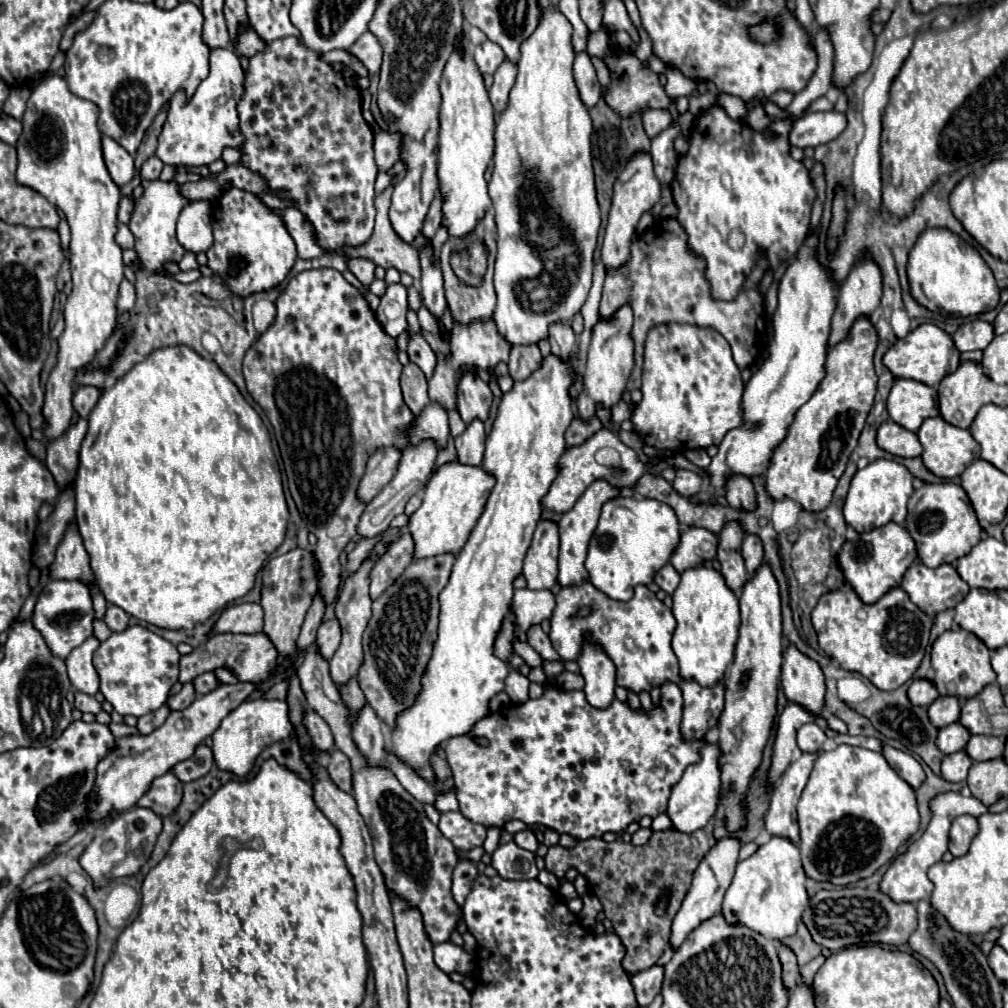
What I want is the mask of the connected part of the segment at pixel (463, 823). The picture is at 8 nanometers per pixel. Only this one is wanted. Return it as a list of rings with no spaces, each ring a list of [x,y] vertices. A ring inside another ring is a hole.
[[[460,811],[442,813],[438,829],[446,839],[454,843],[458,851],[470,851],[474,847],[480,847],[486,839],[486,827],[480,827],[480,823],[472,823],[470,819],[464,819]]]

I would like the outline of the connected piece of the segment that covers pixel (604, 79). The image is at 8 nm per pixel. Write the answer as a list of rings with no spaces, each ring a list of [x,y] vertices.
[[[592,59],[592,63],[594,63],[594,67],[596,67],[596,73],[598,73],[600,85],[602,85],[602,87],[606,87],[606,85],[610,83],[610,71],[608,71],[608,67],[604,65],[604,61],[602,61],[602,59]]]

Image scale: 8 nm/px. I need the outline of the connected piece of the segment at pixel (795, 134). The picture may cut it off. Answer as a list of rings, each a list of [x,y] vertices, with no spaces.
[[[820,111],[798,117],[788,133],[788,143],[794,147],[816,147],[836,139],[846,127],[846,115],[836,111]]]

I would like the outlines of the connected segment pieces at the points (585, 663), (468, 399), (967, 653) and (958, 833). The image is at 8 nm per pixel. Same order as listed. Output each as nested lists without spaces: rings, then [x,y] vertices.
[[[584,641],[584,647],[576,659],[580,673],[586,679],[584,693],[590,705],[604,709],[614,701],[616,669],[612,659],[604,655],[604,649],[594,641]]]
[[[464,373],[458,383],[458,403],[456,409],[464,423],[472,419],[486,419],[492,403],[492,391],[476,373]]]
[[[958,629],[958,631],[944,631],[932,645],[930,651],[930,665],[934,669],[934,685],[940,695],[954,695],[960,701],[972,699],[978,695],[986,685],[996,681],[996,673],[990,667],[990,649],[972,633]]]
[[[960,815],[952,821],[950,827],[950,853],[954,857],[962,857],[968,853],[972,839],[978,833],[978,821],[972,815]]]

